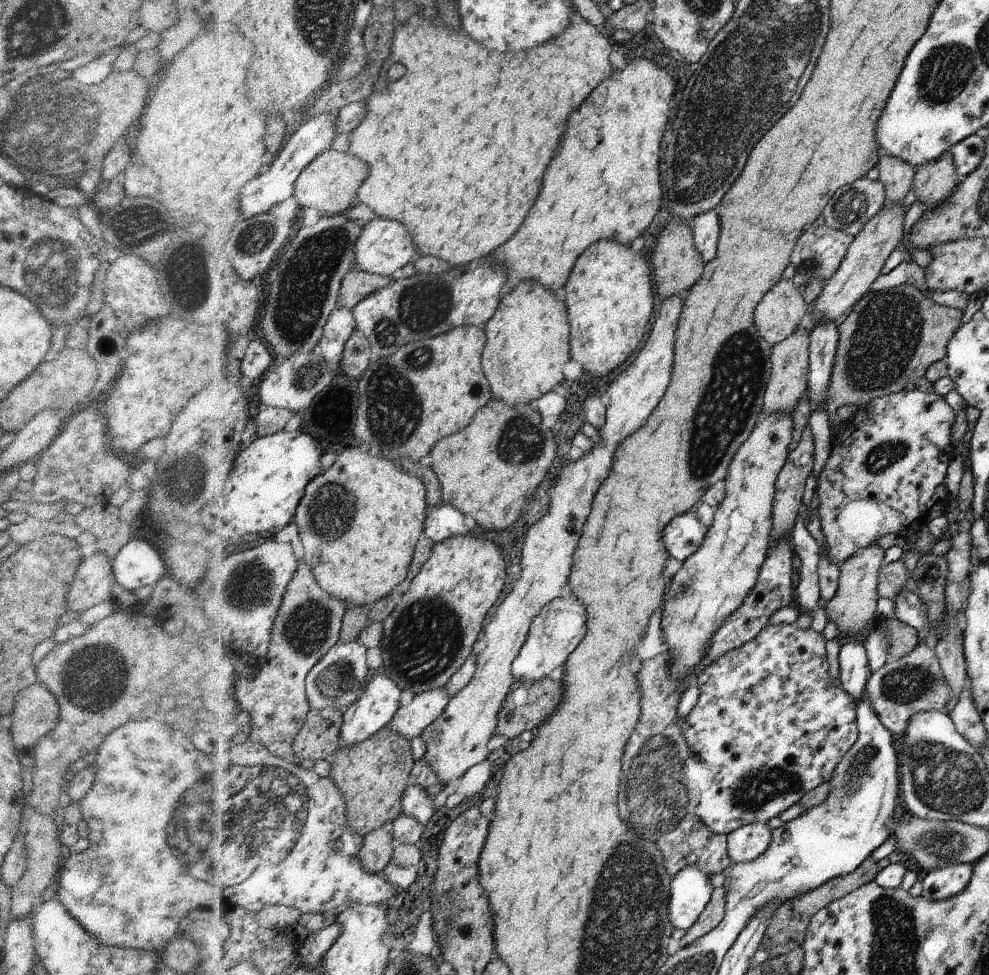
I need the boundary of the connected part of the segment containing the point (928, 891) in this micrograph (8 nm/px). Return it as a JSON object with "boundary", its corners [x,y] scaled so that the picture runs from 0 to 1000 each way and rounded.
{"boundary":[[[979,884],[940,892],[931,905],[933,910],[931,920],[936,923],[953,923],[968,919],[980,910],[983,898],[984,887]]]}

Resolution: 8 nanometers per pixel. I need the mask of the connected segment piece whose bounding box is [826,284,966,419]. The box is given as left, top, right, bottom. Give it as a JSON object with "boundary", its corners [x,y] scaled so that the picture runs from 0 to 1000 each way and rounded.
{"boundary":[[[912,291],[911,293],[898,295],[896,297],[882,298],[882,301],[878,301],[877,304],[874,304],[874,306],[870,306],[863,316],[861,316],[857,326],[855,326],[849,334],[846,334],[848,349],[843,367],[841,386],[839,388],[839,398],[837,398],[837,410],[835,410],[835,422],[838,422],[839,424],[838,429],[847,430],[844,422],[849,417],[854,415],[872,416],[880,413],[886,408],[911,402],[912,400],[915,400],[918,393],[928,391],[930,388],[934,387],[940,376],[950,369],[956,368],[959,364],[961,349],[964,348],[964,345],[973,336],[975,318],[977,318],[977,316],[961,316],[957,314],[957,312],[948,312],[941,308],[940,304],[935,304],[925,292],[920,291]]]}

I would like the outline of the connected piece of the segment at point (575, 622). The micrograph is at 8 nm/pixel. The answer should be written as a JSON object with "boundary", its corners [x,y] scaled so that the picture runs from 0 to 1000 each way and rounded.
{"boundary":[[[580,611],[566,612],[552,619],[547,630],[539,637],[534,655],[518,682],[522,699],[538,702],[552,695],[565,696],[569,691],[572,677],[593,650],[593,636],[595,636],[593,624]]]}

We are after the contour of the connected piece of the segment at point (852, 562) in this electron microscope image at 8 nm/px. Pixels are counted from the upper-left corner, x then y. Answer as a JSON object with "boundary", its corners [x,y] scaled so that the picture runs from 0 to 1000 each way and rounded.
{"boundary":[[[881,559],[872,565],[868,565],[854,577],[848,578],[849,592],[847,606],[841,615],[836,617],[834,628],[836,636],[843,638],[850,650],[856,653],[874,657],[878,648],[878,638],[886,635],[888,610],[888,593],[890,583],[896,576],[894,566],[890,560]]]}

